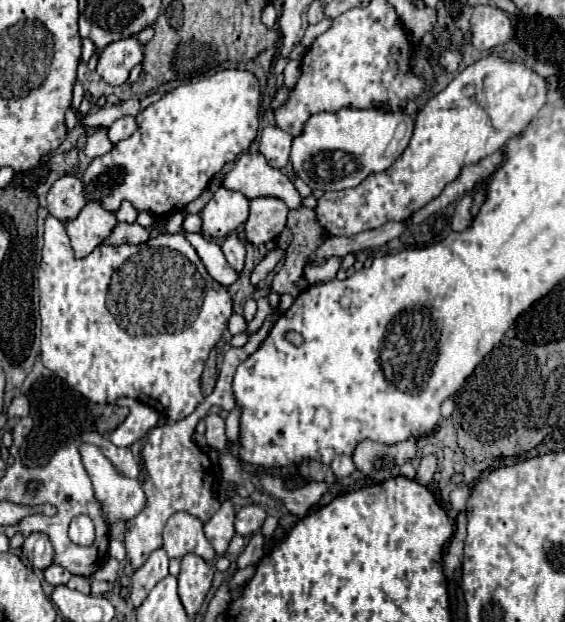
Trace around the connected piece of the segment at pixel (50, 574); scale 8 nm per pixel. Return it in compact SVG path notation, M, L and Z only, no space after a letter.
M50 564L48 568L44 568L44 578L46 578L48 584L60 586L60 584L68 584L72 574L66 568L60 568L58 564Z

